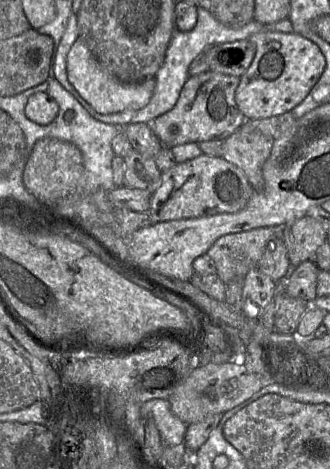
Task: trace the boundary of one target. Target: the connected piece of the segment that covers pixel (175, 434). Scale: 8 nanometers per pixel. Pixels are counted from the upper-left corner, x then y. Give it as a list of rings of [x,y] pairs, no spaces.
[[[153,399],[144,402],[140,407],[140,413],[144,420],[154,421],[164,447],[183,444],[187,425],[172,412],[167,399]]]

